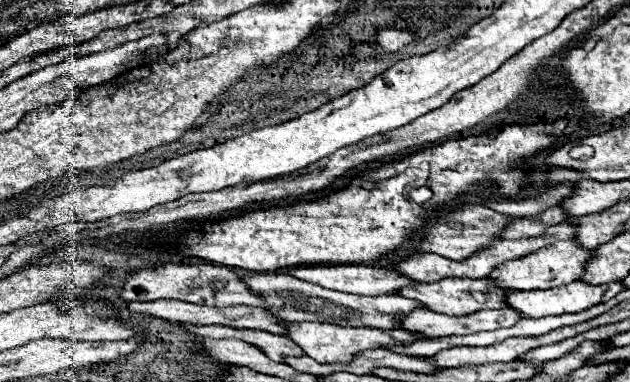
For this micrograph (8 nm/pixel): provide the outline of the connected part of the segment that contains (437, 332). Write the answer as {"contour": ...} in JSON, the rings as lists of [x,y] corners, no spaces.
{"contour":[[[417,308],[401,318],[399,326],[409,330],[411,334],[421,334],[421,338],[443,338],[455,334],[475,334],[481,330],[497,330],[497,328],[511,328],[519,322],[519,312],[511,308],[501,310],[481,310],[467,316],[445,316],[425,308]]]}

